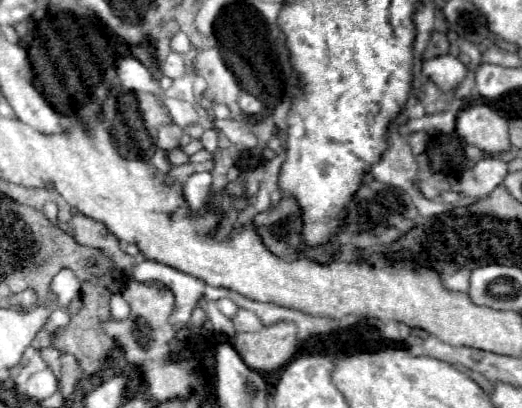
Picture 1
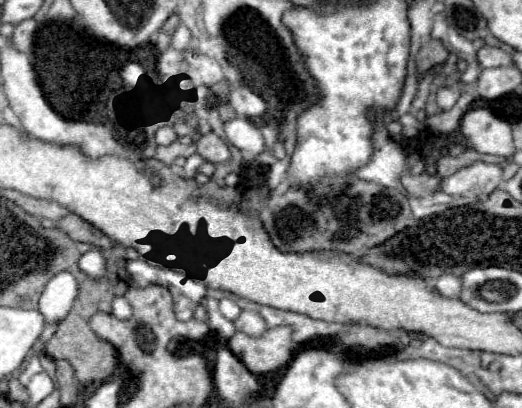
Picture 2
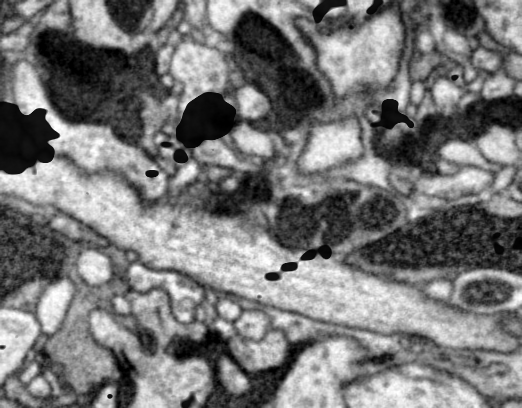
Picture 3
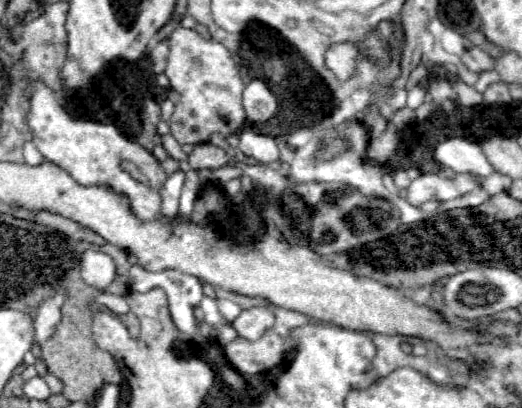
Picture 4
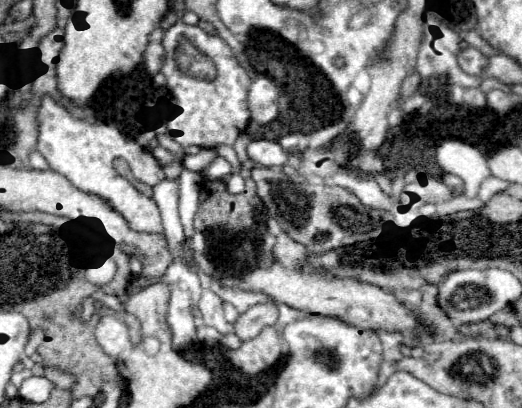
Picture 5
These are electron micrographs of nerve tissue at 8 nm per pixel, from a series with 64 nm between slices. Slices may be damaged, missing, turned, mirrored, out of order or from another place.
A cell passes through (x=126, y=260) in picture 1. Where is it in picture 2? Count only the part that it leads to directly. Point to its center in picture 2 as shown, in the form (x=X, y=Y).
(x=81, y=232)

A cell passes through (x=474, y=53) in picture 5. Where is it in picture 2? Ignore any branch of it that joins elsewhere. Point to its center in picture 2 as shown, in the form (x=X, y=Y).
(x=488, y=57)

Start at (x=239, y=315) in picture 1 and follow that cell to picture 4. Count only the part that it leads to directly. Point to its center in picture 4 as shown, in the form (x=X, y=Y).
(x=251, y=324)

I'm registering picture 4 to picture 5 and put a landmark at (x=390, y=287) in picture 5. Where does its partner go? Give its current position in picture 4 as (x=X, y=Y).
(x=390, y=287)

